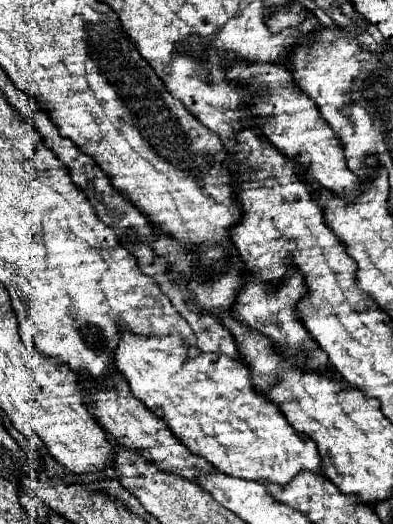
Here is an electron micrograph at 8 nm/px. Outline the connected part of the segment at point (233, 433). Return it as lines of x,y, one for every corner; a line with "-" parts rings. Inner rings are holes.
122,329
122,337
114,351
114,365
126,377
134,397
140,399
158,417
162,417
170,431
176,433
176,437
194,455
204,457
216,469
222,469
224,473
240,479
274,481
280,485
288,483
302,469
314,473
322,471
314,441
304,433
294,431
278,405
252,389
250,371
240,359
232,359
222,353
200,353
194,359
188,359
188,345
178,333
164,337
144,337
132,333
130,329

